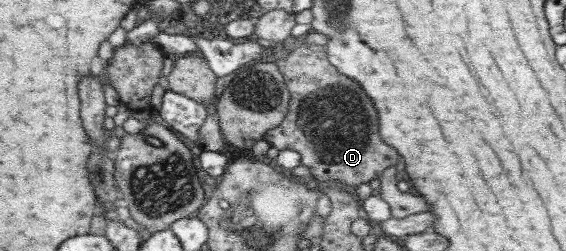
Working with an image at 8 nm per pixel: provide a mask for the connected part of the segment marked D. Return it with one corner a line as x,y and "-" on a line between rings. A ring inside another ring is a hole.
312,43
300,45
292,53
285,53
276,60
283,73
286,85
291,91
289,115
275,131
268,134
270,144
280,145
281,150
293,150
301,157
301,165
306,166
319,186
328,183
355,185
369,183
381,177
381,172
396,164
396,151
388,147
378,135
378,117
372,97
362,89
362,85
352,77
342,74
329,60
326,45

